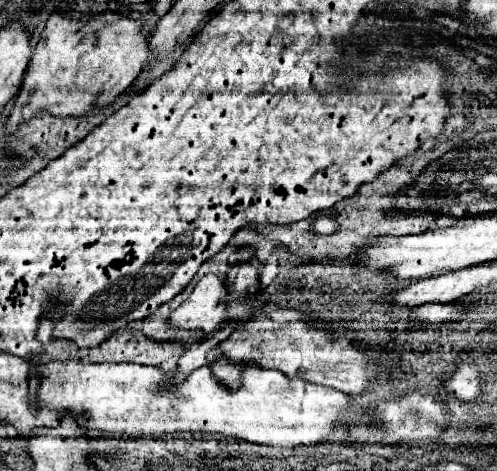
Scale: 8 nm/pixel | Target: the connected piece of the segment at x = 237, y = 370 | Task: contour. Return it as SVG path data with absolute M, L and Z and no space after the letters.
M216 360L210 364L214 376L218 376L222 382L228 382L232 388L238 388L238 376L242 374L244 364L232 364L228 360Z

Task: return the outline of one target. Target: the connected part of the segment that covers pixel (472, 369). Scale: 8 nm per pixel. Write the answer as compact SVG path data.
M462 364L446 380L446 390L464 402L476 402L480 398L480 386L480 372L474 364Z

